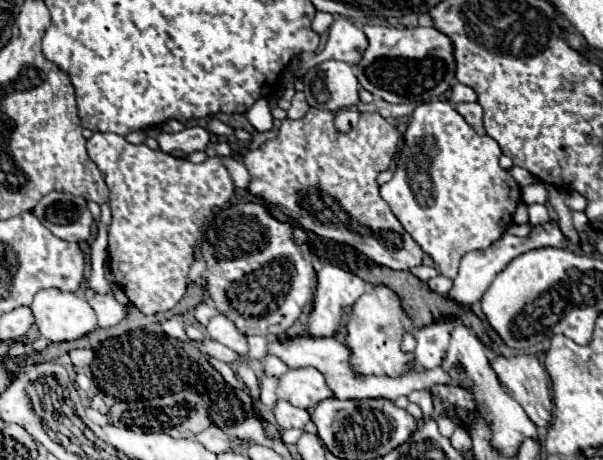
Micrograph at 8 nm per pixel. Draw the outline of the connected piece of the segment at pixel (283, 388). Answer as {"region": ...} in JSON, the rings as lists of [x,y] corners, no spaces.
{"region":[[[293,369],[279,377],[277,397],[303,409],[313,409],[319,401],[333,397],[333,393],[317,369]]]}

